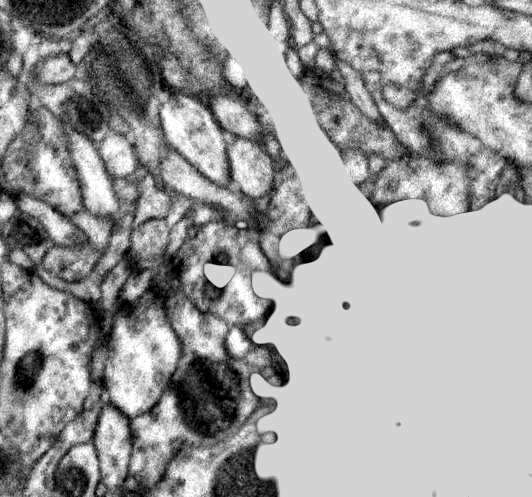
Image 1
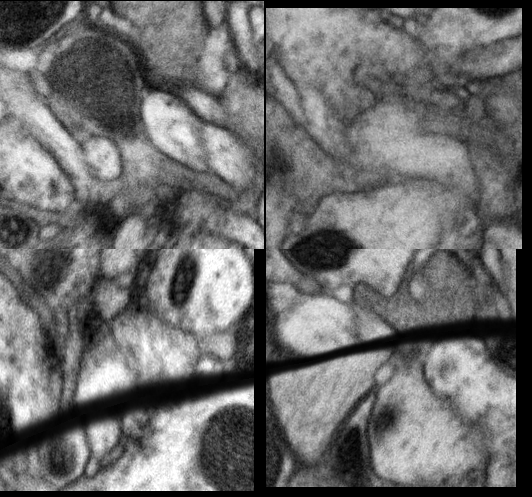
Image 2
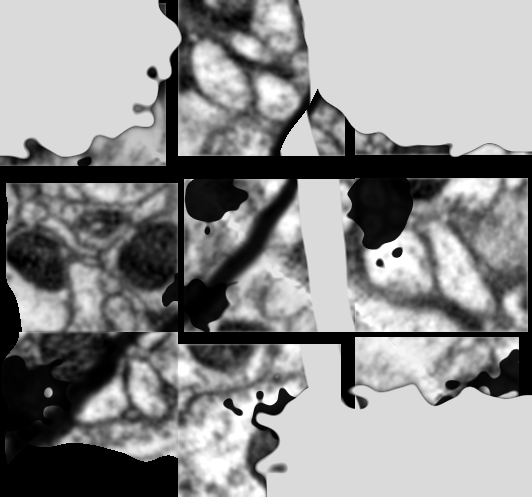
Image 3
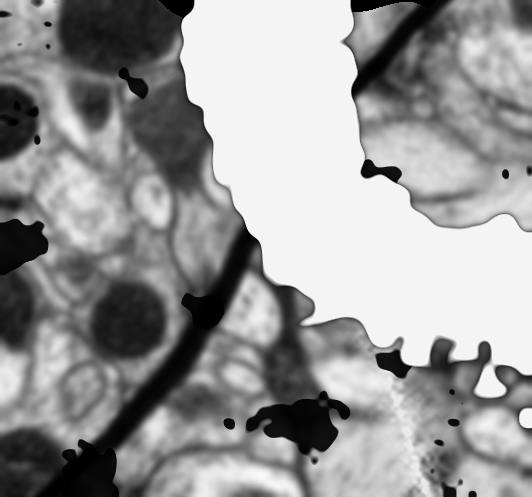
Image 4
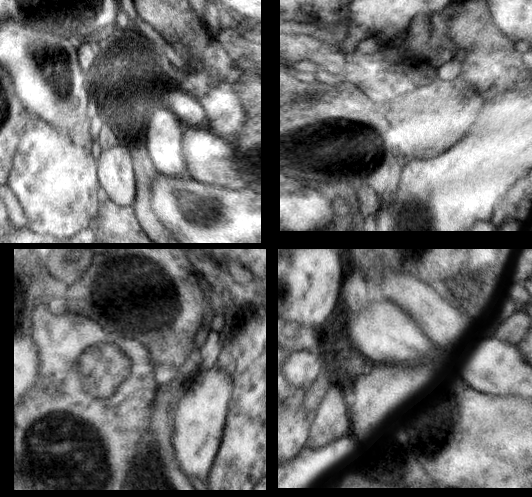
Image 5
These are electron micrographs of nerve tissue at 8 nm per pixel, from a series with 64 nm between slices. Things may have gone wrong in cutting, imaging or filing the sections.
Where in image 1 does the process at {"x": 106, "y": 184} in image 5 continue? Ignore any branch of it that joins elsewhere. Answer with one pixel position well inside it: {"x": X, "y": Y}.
{"x": 120, "y": 158}

